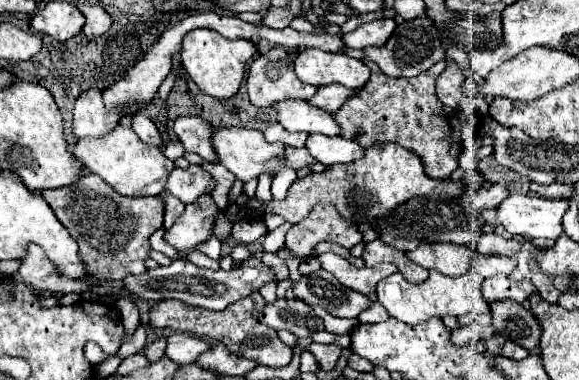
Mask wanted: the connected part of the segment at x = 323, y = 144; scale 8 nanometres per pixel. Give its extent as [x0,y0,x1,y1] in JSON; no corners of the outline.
[307,135,365,165]

